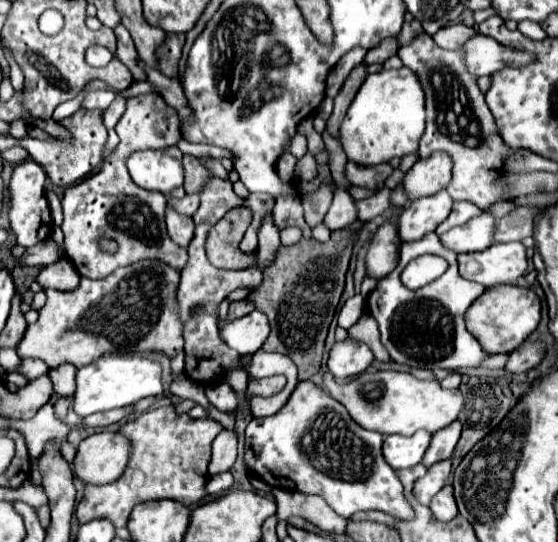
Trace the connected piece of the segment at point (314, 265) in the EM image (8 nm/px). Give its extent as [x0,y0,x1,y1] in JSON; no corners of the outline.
[247,229,353,381]

